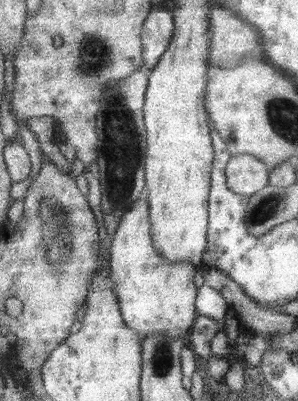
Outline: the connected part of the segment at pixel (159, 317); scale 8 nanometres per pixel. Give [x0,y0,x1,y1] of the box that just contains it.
[110,196,198,340]

